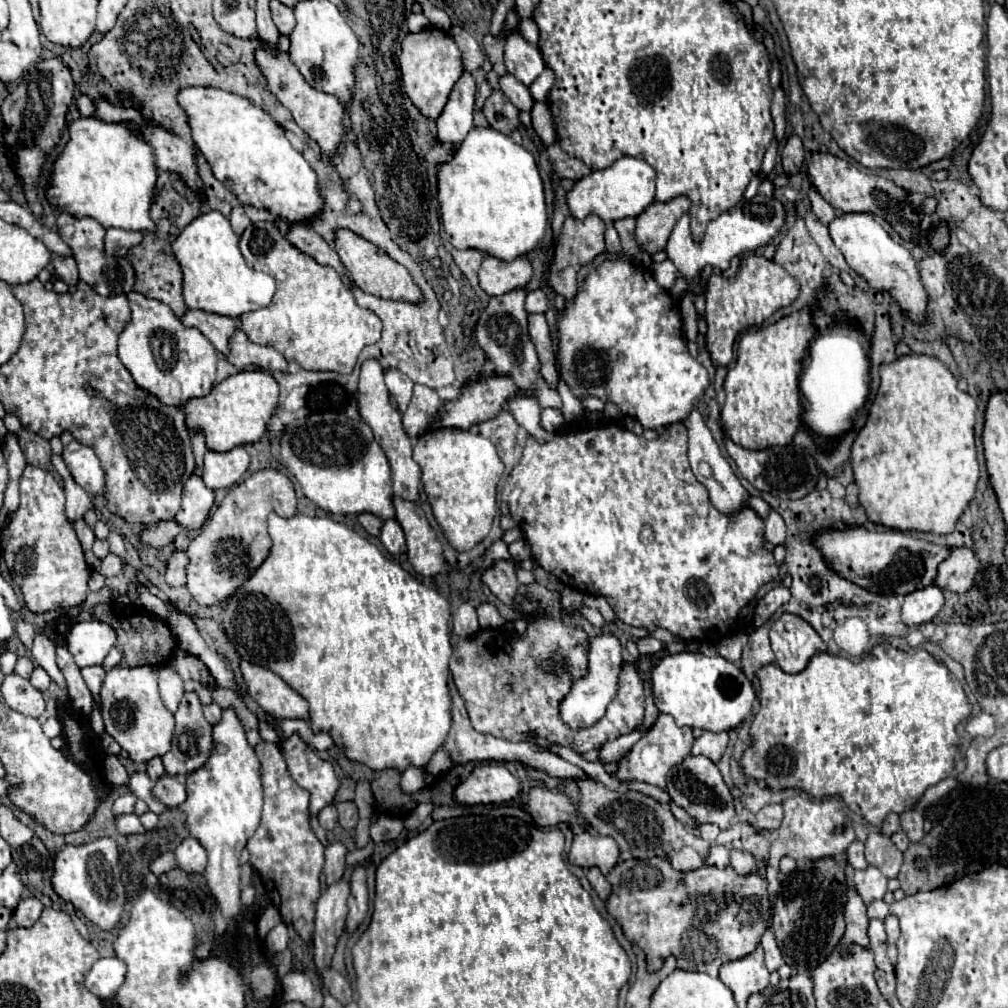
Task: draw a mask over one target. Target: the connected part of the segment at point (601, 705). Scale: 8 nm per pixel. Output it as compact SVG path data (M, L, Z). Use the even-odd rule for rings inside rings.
M605 632L599 638L591 640L587 678L577 680L573 684L571 692L561 702L561 718L565 724L569 724L573 730L579 730L579 728L595 724L605 714L607 704L613 700L613 696L617 692L617 676L621 672L621 662L623 662L621 644L611 632Z

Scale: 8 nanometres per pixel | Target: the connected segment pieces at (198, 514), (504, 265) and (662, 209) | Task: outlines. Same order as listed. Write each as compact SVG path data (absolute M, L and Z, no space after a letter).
M193 474L183 488L183 504L175 516L177 524L187 530L199 530L207 520L209 510L213 508L213 500L215 500L213 490L209 490L203 484L201 476Z
M487 256L479 270L479 284L489 296L501 296L509 290L525 288L531 280L531 264L525 256L503 262L499 258Z
M675 196L669 202L653 202L641 216L637 216L635 238L651 254L665 248L675 222L691 208L687 196Z

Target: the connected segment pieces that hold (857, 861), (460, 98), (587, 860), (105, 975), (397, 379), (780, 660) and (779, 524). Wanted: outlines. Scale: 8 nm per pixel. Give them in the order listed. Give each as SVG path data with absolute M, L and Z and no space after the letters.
M855 840L849 848L847 848L847 862L855 868L855 870L865 870L867 868L867 860L863 856L863 842Z
M469 72L457 80L451 90L449 102L443 108L441 116L437 118L437 140L441 144L449 144L451 150L457 150L469 130L475 128L473 124L473 102L475 102L475 80Z
M579 832L573 838L569 862L579 868L597 866L603 874L609 874L609 870L619 862L617 842L613 842L613 838L609 836L595 836L591 832Z
M101 958L97 960L89 974L85 974L85 978L81 980L81 984L91 990L95 996L99 996L101 1000L113 998L117 988L123 984L125 980L125 966L119 958Z
M389 370L389 372L385 372L385 384L387 384L391 396L397 400L399 412L405 414L405 410L411 402L411 396L413 396L413 382L403 372Z
M783 614L775 620L769 636L777 664L787 674L803 672L815 654L827 652L827 644L819 634L795 614Z
M771 510L767 522L765 522L765 540L769 540L771 544L783 544L785 542L785 524L783 518Z

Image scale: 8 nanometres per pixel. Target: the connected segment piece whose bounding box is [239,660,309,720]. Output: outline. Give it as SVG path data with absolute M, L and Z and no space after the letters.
M241 660L239 670L247 684L249 696L273 718L303 718L307 720L307 700L301 698L287 682L283 682L269 668L255 666Z

